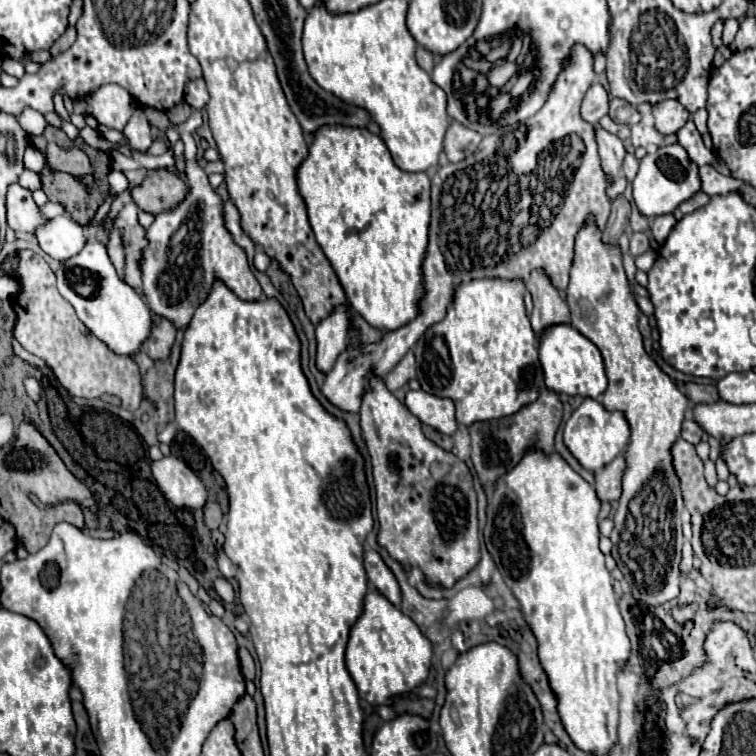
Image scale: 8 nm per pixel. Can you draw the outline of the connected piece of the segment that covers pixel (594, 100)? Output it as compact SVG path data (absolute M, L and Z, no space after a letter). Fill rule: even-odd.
M594 82L588 88L588 92L582 100L580 114L590 124L596 124L604 114L608 114L608 92L600 82Z

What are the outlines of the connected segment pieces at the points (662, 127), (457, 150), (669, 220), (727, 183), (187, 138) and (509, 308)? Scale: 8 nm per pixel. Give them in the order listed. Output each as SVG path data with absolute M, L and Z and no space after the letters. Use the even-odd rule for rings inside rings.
M662 100L662 104L652 104L652 114L654 114L654 126L660 134L674 134L686 124L690 118L690 112L678 104L678 100Z
M452 122L446 138L444 138L444 154L448 158L448 162L460 162L466 156L472 156L480 144L482 136L466 126L462 126L460 122Z
M670 214L670 216L656 216L656 218L654 218L652 236L654 236L654 240L656 240L658 246L664 244L664 240L666 240L666 236L668 236L668 232L672 230L674 224L676 224L676 218L674 218L672 214Z
M710 164L700 166L700 178L702 178L702 190L708 196L714 196L714 194L730 194L730 192L738 190L745 183L742 180L738 180L738 178L724 176L724 174L716 172L714 166L710 166Z
M144 108L144 114L154 128L174 128L180 134L182 142L186 144L184 158L188 186L188 194L182 204L160 212L154 224L146 230L150 242L142 258L146 304L154 314L170 318L176 328L186 328L196 306L208 296L208 290L216 278L220 278L242 300L260 300L264 292L250 270L246 252L234 242L232 234L224 226L224 202L210 186L204 168L196 162L196 142L192 138L192 132L202 124L200 110L194 110L190 120L184 124L170 122L166 112L158 112L156 108Z
M480 278L462 282L454 288L454 298L444 320L432 324L416 342L416 376L422 390L454 400L456 420L466 426L478 420L492 420L518 412L522 406L534 402L544 386L544 374L538 360L538 340L526 314L524 292L526 286L522 280Z

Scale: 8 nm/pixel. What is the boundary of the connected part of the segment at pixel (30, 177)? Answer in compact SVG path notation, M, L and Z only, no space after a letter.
M26 170L22 172L22 176L18 176L18 184L22 184L22 188L26 190L38 190L40 182L38 182L38 174Z

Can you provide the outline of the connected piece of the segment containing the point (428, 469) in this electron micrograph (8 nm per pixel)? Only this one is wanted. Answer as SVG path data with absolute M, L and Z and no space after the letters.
M370 378L370 390L362 398L360 426L372 456L380 522L378 542L406 568L418 566L430 582L452 586L480 560L476 492L470 468L422 434L420 420L386 390L382 378Z

